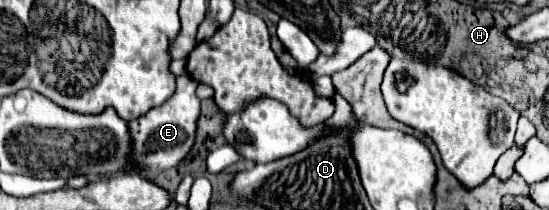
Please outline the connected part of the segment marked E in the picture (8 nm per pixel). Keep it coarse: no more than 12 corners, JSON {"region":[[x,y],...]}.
{"region":[[197,82],[131,120],[141,176],[183,162],[197,132]]}

